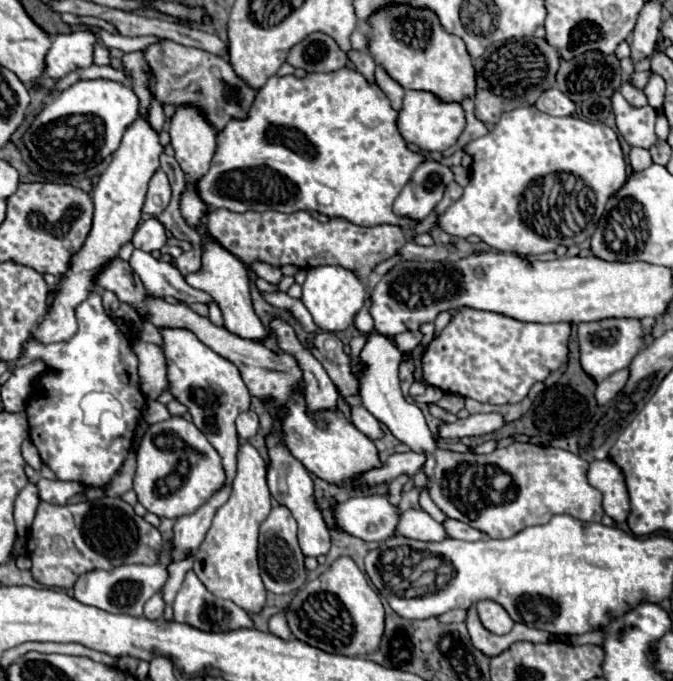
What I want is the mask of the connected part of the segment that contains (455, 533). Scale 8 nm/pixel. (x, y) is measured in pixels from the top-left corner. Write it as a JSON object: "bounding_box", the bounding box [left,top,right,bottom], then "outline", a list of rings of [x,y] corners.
{"bounding_box":[445,520,483,540],"outline":[[[445,520],[445,532],[447,536],[451,538],[459,538],[459,540],[481,540],[483,538],[483,532],[463,524],[463,522],[457,522],[457,520]]]}

